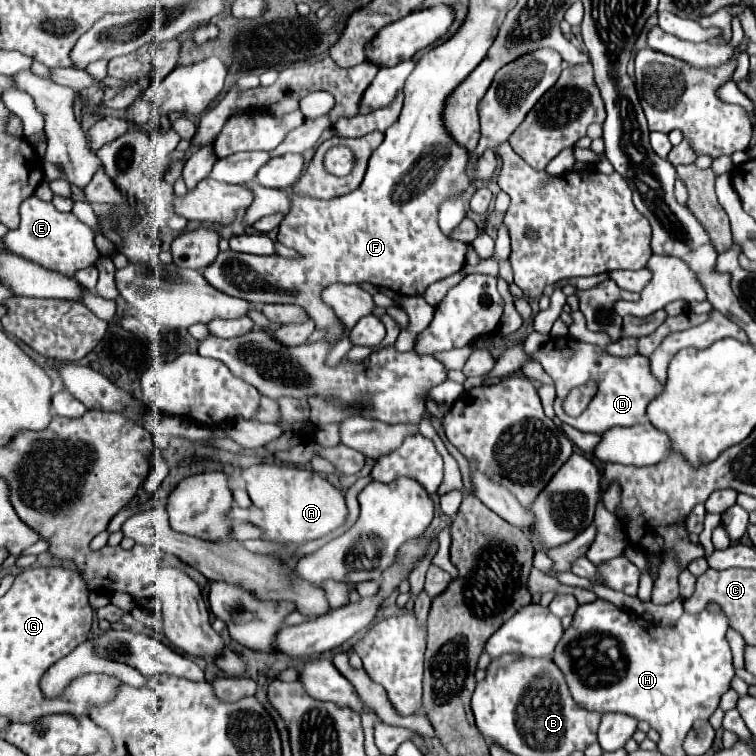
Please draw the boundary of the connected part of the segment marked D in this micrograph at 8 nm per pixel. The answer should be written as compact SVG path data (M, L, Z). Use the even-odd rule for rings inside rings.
M561 337L561 339L549 339L535 355L535 361L539 361L545 369L545 373L553 379L557 397L555 397L555 415L585 433L597 433L603 435L607 429L615 425L637 425L645 421L645 409L649 401L663 389L655 377L649 371L649 359L643 359L641 355L631 357L613 357L609 353L601 353L595 345L581 345L579 341L573 341L573 337ZM595 379L599 383L597 395L591 399L589 407L579 417L569 417L561 409L561 401L565 395L587 381Z

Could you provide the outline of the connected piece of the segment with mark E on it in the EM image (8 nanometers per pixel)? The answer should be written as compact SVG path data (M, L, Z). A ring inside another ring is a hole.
M33 195L21 205L21 225L19 225L19 229L9 231L3 237L3 241L5 241L5 245L11 253L33 259L39 265L43 265L45 269L73 277L77 271L97 263L99 251L97 251L97 245L95 245L95 235L97 233L105 235L107 231L117 231L117 233L123 231L121 225L111 215L99 217L99 229L93 229L93 227L81 223L73 213L61 213L51 203L43 203Z

